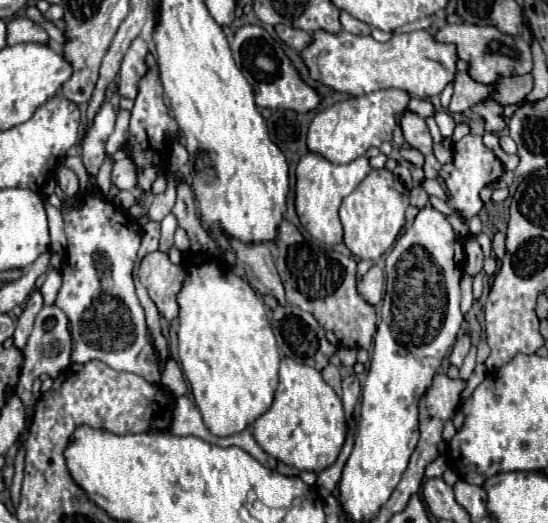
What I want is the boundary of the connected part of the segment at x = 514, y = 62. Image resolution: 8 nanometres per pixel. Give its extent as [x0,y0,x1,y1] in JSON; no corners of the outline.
[434,23,532,85]

